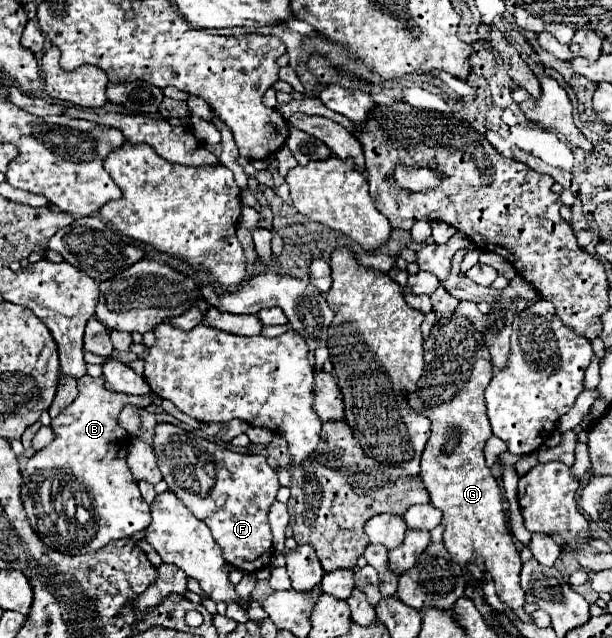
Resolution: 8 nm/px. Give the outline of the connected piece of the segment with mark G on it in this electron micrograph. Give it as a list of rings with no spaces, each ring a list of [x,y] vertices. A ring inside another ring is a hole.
[[[459,314],[441,318],[425,340],[423,374],[425,376],[417,382],[417,390],[405,398],[413,410],[431,420],[431,436],[421,456],[421,480],[429,490],[431,504],[443,512],[443,542],[451,558],[461,566],[467,566],[469,558],[479,554],[485,572],[491,574],[495,582],[497,596],[517,614],[517,618],[533,620],[523,610],[525,592],[519,586],[521,558],[507,528],[501,490],[483,456],[483,446],[493,436],[483,398],[483,392],[493,378],[493,366],[491,354],[487,346],[483,346],[483,334]],[[443,374],[445,384],[443,380],[439,382],[439,376]]]

